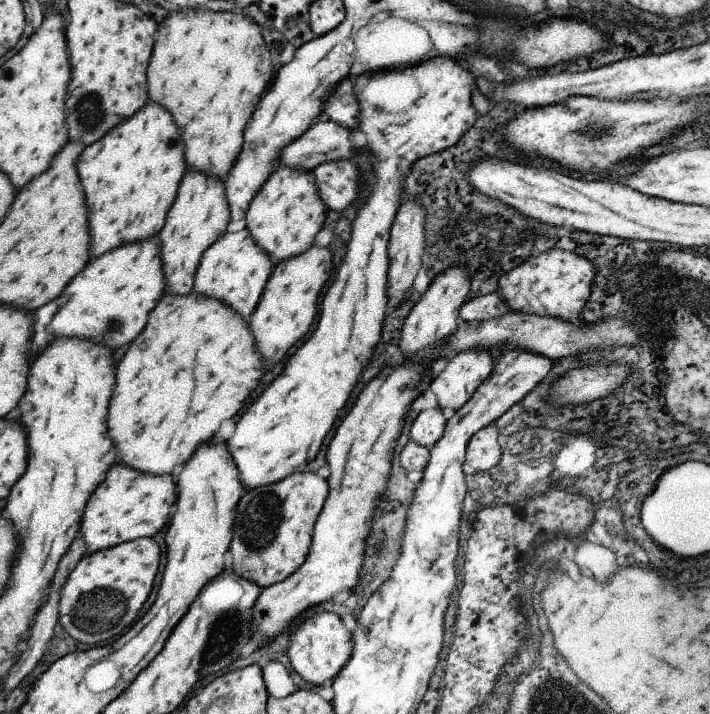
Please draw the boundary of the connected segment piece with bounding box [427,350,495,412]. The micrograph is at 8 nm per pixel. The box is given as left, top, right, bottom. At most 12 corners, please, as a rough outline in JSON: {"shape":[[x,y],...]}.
{"shape":[[489,350],[451,356],[429,380],[439,410],[457,412],[491,376]]}

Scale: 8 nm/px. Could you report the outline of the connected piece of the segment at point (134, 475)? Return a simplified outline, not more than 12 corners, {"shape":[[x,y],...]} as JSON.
{"shape":[[117,464],[85,508],[87,552],[171,522],[171,474]]}

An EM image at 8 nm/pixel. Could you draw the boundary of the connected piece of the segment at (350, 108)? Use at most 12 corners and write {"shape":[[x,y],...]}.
{"shape":[[345,80],[325,102],[329,122],[355,132],[361,122],[357,84]]}

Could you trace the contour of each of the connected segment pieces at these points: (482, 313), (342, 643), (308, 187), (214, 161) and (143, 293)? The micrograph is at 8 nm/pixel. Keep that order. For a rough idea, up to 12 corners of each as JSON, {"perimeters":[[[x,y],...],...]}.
{"perimeters":[[[501,294],[467,300],[459,322],[487,322],[509,312]],[[335,614],[299,618],[287,658],[307,684],[331,684],[355,644]],[[277,166],[245,228],[275,264],[325,220],[311,170]],[[241,12],[157,26],[149,98],[225,182],[273,74]],[[159,236],[89,260],[37,310],[57,336],[119,348],[167,280]]]}

